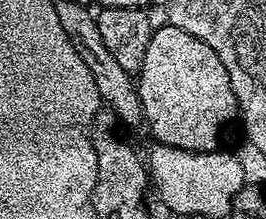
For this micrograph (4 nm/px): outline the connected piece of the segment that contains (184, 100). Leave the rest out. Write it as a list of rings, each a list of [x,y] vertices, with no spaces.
[[[163,25],[152,30],[150,47],[146,47],[146,59],[142,59],[142,67],[138,74],[138,88],[144,121],[152,128],[157,142],[170,147],[184,148],[190,152],[214,152],[221,148],[220,136],[224,128],[238,117],[234,87],[230,87],[230,75],[226,75],[226,67],[222,67],[222,59],[214,55],[211,47],[206,47],[202,39],[194,39],[186,31],[173,25]]]

